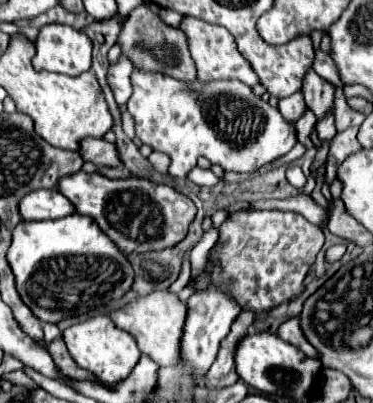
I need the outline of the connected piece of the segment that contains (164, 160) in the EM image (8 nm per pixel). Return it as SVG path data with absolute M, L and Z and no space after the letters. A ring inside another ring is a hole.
M151 152L149 162L151 162L151 166L153 166L157 172L167 172L167 168L169 168L169 164L171 164L171 158L169 158L167 154L163 154L163 152Z

